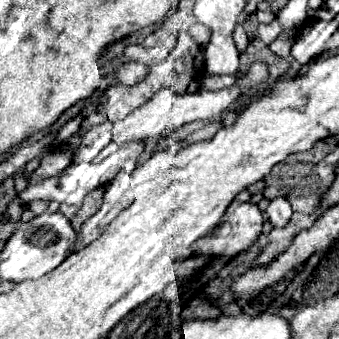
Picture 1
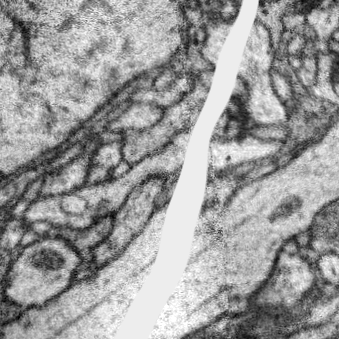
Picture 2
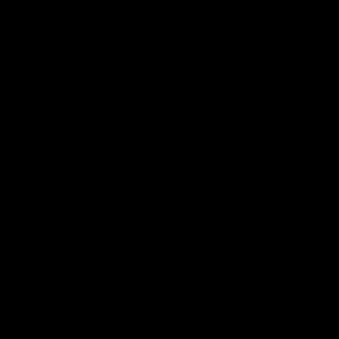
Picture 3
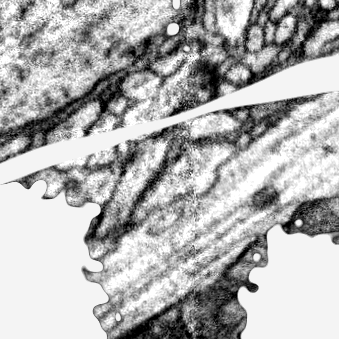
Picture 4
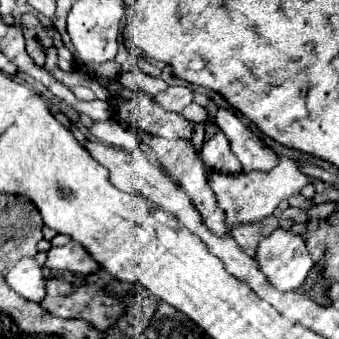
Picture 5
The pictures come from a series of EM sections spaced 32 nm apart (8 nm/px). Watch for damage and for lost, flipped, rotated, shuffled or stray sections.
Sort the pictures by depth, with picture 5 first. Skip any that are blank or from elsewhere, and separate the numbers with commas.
5, 4, 2, 1

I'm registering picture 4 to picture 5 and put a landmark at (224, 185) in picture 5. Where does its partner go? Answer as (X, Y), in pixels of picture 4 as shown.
(101, 181)

